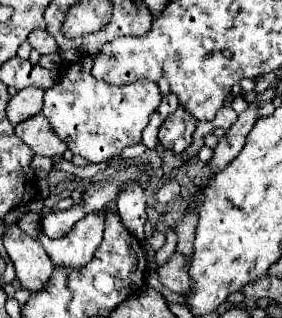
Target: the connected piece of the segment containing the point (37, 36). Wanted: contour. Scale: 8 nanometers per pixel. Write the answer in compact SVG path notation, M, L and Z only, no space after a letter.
M35 29L31 35L29 35L29 43L33 49L37 49L41 55L45 53L55 53L57 51L57 45L55 45L55 39L49 31L43 31L43 29Z

